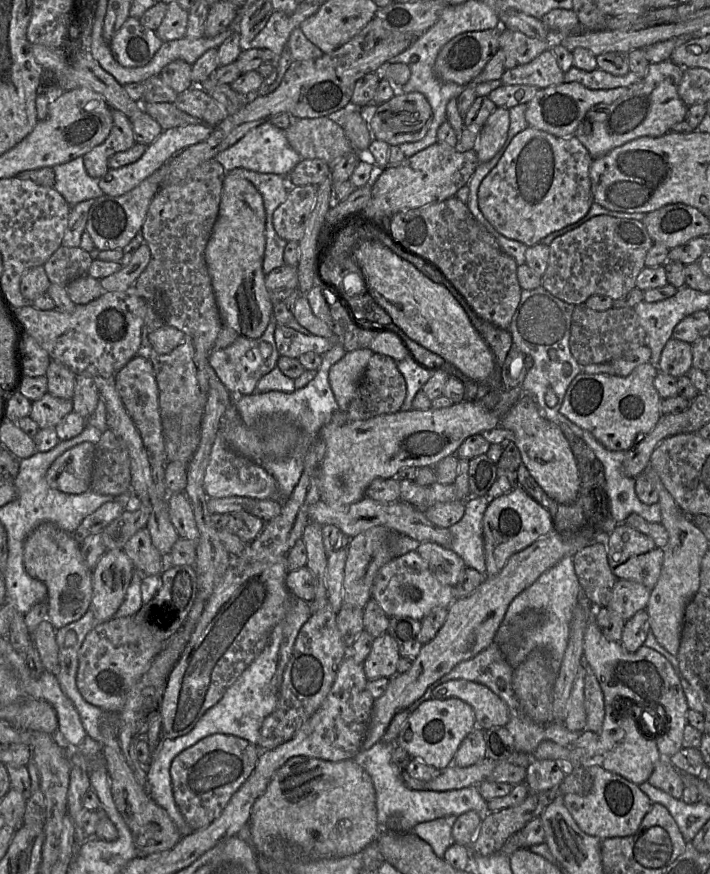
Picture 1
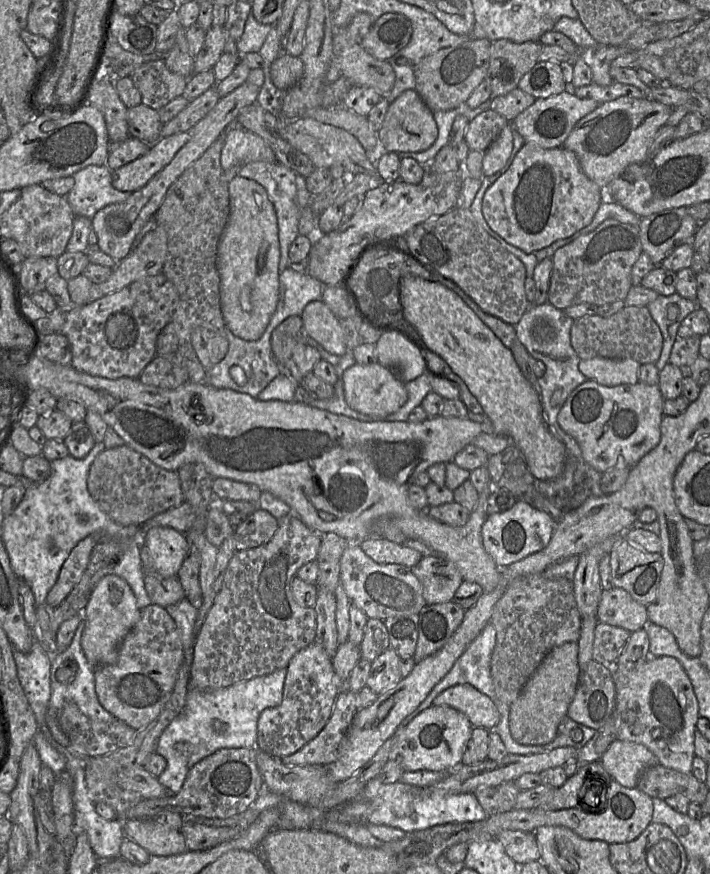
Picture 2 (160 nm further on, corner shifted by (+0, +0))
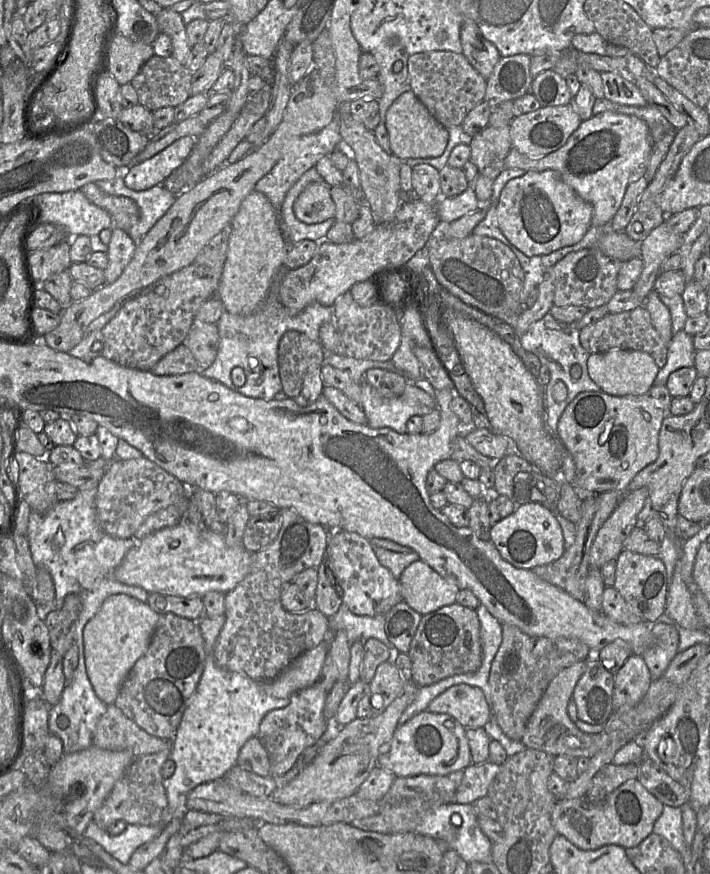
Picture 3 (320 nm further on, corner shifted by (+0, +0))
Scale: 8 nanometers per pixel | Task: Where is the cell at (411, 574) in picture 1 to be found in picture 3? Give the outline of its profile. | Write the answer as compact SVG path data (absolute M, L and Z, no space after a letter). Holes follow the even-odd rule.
M341 530L330 534L325 559L341 591L343 604L358 616L386 615L403 601L401 586L391 571L382 566L370 540L354 532Z

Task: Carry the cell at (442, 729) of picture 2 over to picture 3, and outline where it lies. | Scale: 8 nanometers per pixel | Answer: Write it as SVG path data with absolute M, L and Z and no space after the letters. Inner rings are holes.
M423 711L395 731L389 744L378 756L378 766L395 777L419 774L446 775L464 770L472 763L466 728L448 714Z

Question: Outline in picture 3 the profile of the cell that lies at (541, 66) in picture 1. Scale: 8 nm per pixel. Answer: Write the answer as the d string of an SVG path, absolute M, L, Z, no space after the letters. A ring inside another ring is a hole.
M553 69L545 70L533 77L530 93L535 96L541 107L561 106L572 102L566 79Z

